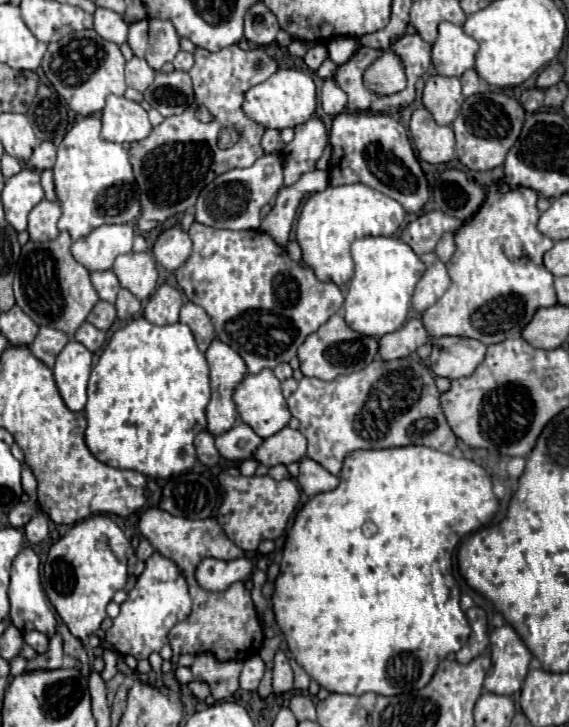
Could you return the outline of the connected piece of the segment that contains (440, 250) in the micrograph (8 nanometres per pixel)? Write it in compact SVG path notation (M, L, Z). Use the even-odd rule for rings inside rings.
M448 232L448 234L444 234L444 236L440 238L440 242L438 242L438 246L436 246L436 254L438 254L438 258L440 258L442 262L448 262L454 252L456 252L454 234Z

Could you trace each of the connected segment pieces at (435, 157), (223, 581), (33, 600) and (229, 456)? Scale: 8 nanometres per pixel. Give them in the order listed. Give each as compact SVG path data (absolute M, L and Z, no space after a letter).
M416 108L410 120L412 142L424 162L448 164L454 156L454 130L440 126L426 108Z
M206 558L200 562L196 570L196 580L202 588L212 590L212 592L222 592L230 584L240 582L246 578L246 572L252 572L252 564L246 558L236 558L236 560L216 560L216 558Z
M24 548L12 564L12 576L10 576L10 590L8 590L8 598L10 598L10 618L12 624L20 630L20 632L42 632L48 638L52 638L56 634L56 616L48 604L46 594L42 592L42 584L40 584L40 572L38 572L38 556L34 554L32 548Z
M238 422L228 432L216 436L216 448L218 448L218 452L226 460L234 460L234 462L242 462L246 458L254 458L254 456L248 456L248 454L252 450L258 450L260 444L262 444L262 438L256 436L252 432L252 428L246 426L246 424L242 424L242 422Z

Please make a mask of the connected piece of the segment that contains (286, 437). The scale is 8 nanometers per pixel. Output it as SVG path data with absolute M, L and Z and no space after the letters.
M284 428L276 432L274 436L266 438L260 450L256 452L256 460L268 468L276 464L292 464L300 462L306 456L306 438L300 434L300 430Z

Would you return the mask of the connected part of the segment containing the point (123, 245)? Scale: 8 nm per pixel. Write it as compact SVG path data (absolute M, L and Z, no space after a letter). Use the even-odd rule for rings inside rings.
M104 224L80 238L72 246L74 258L90 272L110 270L116 256L132 252L134 226L130 224Z

